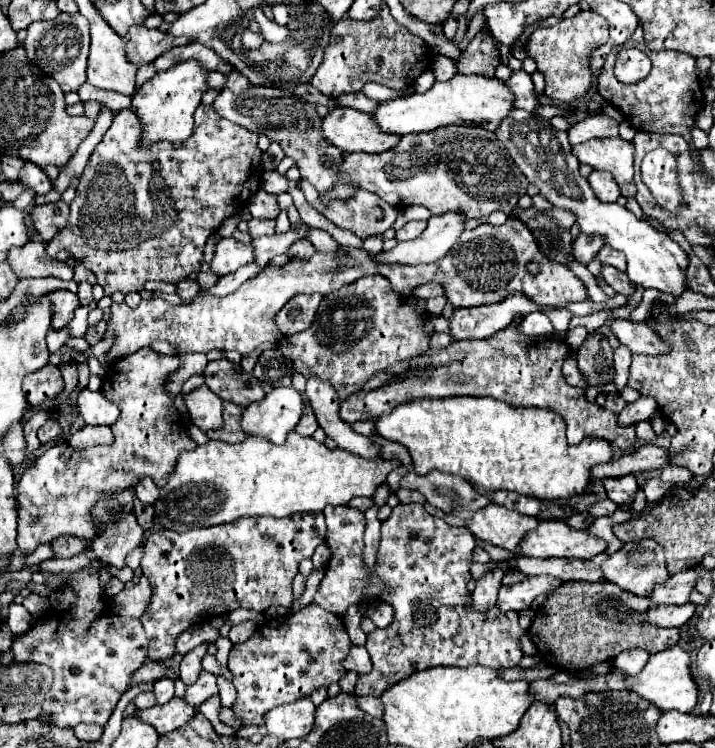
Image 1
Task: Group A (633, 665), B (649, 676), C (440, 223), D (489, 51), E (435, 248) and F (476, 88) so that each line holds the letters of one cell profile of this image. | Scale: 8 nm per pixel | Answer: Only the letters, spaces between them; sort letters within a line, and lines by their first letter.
A
B
C E
D
F

